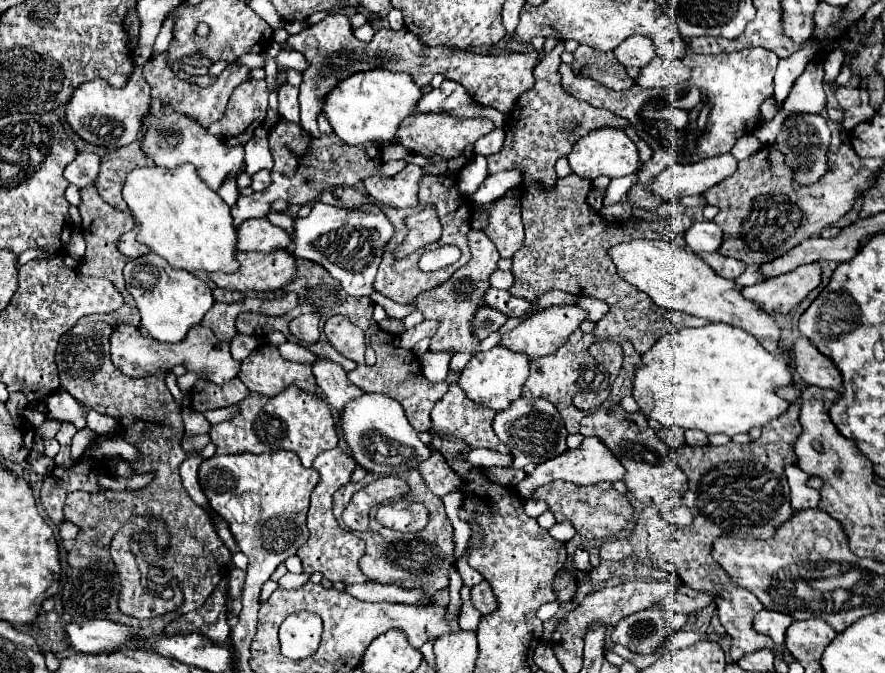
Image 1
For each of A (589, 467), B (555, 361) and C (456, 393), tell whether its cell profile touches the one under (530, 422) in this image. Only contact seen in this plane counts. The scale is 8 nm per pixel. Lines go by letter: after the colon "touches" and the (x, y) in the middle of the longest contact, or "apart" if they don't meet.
A: touches (552, 457)
B: touches (554, 407)
C: touches (498, 436)

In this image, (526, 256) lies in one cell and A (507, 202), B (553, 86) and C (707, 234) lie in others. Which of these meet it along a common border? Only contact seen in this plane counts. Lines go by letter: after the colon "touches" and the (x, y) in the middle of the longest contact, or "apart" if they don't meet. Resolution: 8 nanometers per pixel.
A: touches (522, 225)
B: touches (542, 184)
C: touches (684, 234)

